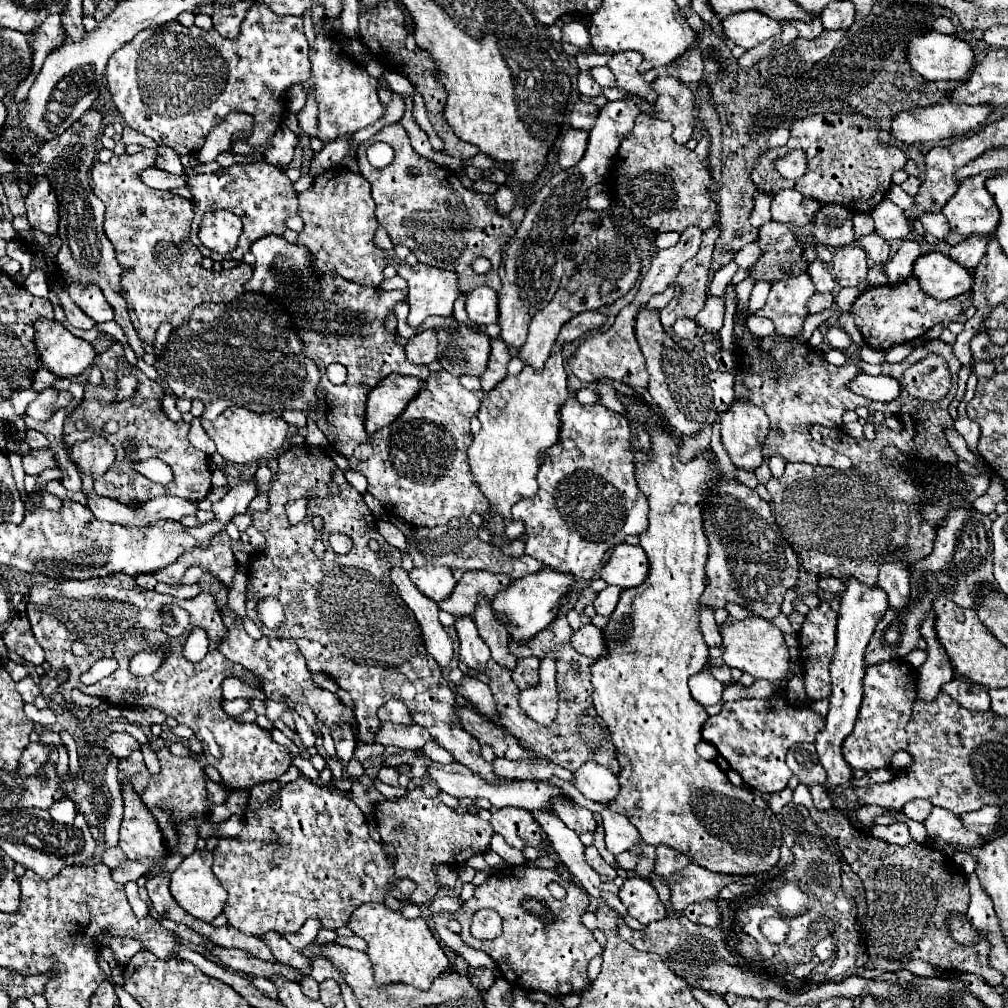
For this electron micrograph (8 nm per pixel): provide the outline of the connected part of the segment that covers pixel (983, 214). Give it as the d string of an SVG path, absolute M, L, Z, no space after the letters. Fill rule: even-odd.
M981 172L965 178L941 214L955 234L991 234L999 222L999 210L985 190L985 180L1001 172Z

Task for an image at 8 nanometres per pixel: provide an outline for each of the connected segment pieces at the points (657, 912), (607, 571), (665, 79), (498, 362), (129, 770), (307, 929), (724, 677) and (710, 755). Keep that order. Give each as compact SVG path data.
M631 876L625 880L623 888L619 890L619 898L627 906L627 912L641 924L663 920L667 916L653 884L639 876Z
M619 544L609 562L601 568L599 576L613 586L619 586L621 590L635 588L639 586L649 572L649 562L641 546L629 546L629 544Z
M659 76L651 86L657 92L657 102L653 104L657 118L669 120L675 126L675 142L685 144L697 126L697 102L693 90L673 76Z
M491 338L489 368L481 376L483 392L489 392L507 376L507 364L509 364L509 346L505 346L505 342L501 342L501 338Z
M135 750L129 758L119 760L119 782L123 782L123 780L131 780L137 794L141 794L141 790L149 782L149 770L143 762L141 750Z
M310 918L304 924L299 932L296 934L285 934L285 938L291 942L292 945L298 945L298 948L304 948L317 937L321 929L321 924L318 920Z
M721 664L721 666L709 666L709 672L711 672L719 682L723 682L723 684L731 682L731 668L727 668L725 664Z
M701 741L697 745L696 750L699 756L706 760L715 760L715 758L719 755L717 749L715 749L715 746L705 741Z

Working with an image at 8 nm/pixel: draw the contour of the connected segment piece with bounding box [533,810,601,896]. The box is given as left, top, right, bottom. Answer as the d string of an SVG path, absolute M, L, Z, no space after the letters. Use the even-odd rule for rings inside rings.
M533 810L535 820L541 824L543 832L551 840L555 852L559 854L561 862L569 870L569 874L575 876L575 880L591 894L601 894L601 880L597 878L597 872L585 862L585 846L579 840L579 834L569 830L565 822L561 822L555 814L545 810Z

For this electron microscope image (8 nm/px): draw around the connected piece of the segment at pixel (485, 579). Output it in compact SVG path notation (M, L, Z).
M485 570L463 572L453 594L449 594L445 602L439 602L439 608L445 612L451 612L453 616L473 614L475 604L477 604L477 594L485 594L487 598L493 598L509 582L511 578L507 574L493 574Z

